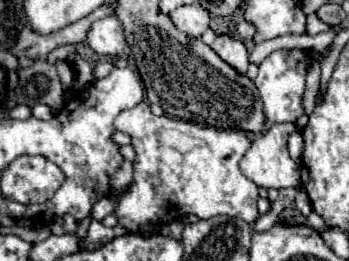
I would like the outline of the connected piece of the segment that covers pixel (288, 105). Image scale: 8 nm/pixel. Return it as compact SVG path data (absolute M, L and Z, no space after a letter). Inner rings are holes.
M293 49L275 51L259 65L259 75L255 79L255 85L261 93L265 105L265 117L269 125L285 123L285 121L295 123L303 115L301 95L305 91L307 69L309 69L309 51L293 51Z

